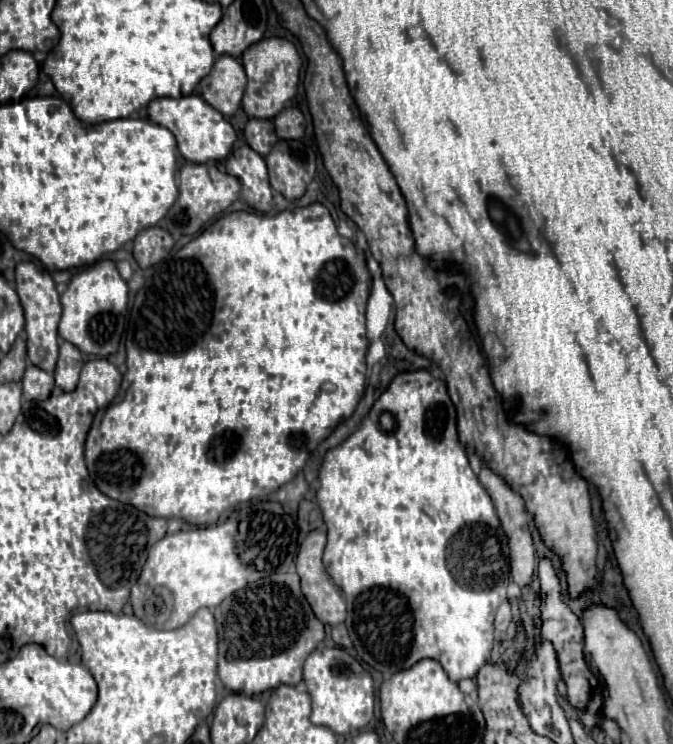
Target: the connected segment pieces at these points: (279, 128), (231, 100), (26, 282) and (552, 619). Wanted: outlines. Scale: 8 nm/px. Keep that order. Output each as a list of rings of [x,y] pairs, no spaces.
[[[294,107],[284,109],[274,117],[274,127],[280,139],[300,139],[304,135],[304,115]]]
[[[220,55],[214,61],[210,75],[200,81],[198,93],[216,111],[230,117],[238,111],[246,87],[246,73],[238,59],[230,55]]]
[[[18,263],[16,265],[16,293],[24,307],[26,317],[26,347],[28,347],[28,361],[46,373],[54,371],[58,359],[58,321],[62,315],[60,297],[56,285],[48,271],[38,271],[34,263]]]
[[[544,557],[538,565],[538,579],[540,579],[540,597],[542,597],[542,627],[540,627],[540,637],[548,639],[554,643],[556,653],[560,655],[562,665],[580,665],[584,659],[582,647],[584,647],[584,635],[582,635],[582,625],[578,621],[578,615],[572,613],[572,609],[562,601],[562,589],[560,589],[560,579],[554,571],[554,565],[548,557]]]

